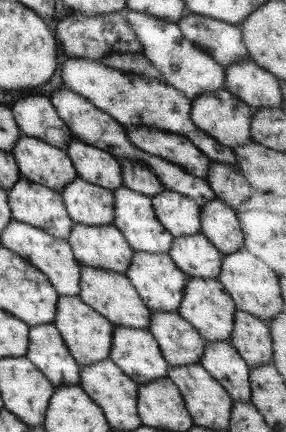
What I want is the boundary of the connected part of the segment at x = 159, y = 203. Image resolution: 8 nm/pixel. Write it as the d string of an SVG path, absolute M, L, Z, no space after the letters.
M164 189L150 200L156 220L173 238L199 232L200 207L189 198Z

